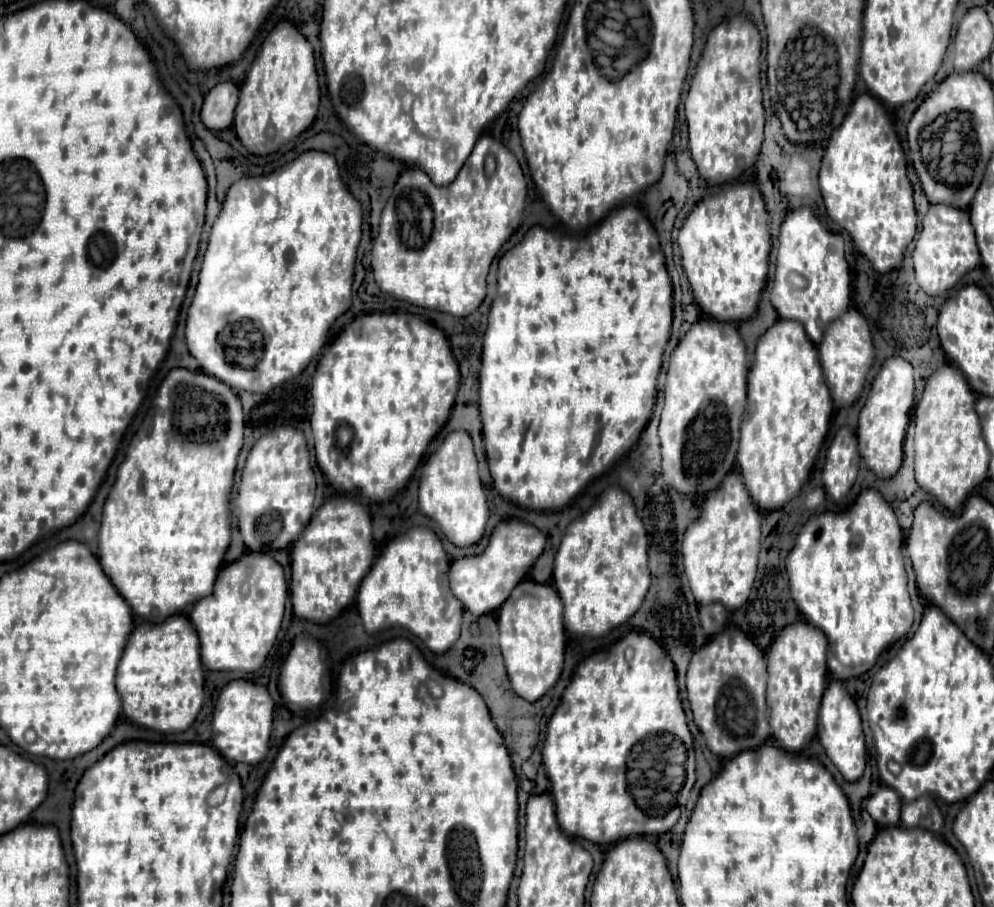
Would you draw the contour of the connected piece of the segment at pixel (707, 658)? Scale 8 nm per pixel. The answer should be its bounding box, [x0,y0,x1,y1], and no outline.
[686,629,770,759]

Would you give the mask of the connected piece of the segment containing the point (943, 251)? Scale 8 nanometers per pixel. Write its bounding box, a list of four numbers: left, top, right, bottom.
[912,205,978,297]

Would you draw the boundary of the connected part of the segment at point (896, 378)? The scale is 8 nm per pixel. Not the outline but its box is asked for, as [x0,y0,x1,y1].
[858,357,914,479]

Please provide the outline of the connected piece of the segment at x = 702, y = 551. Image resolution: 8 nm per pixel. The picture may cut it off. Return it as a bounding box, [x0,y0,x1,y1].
[682,471,760,611]

